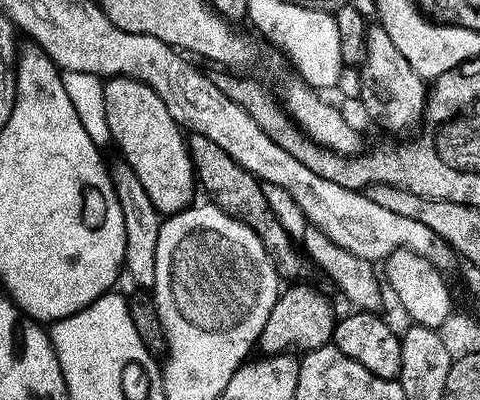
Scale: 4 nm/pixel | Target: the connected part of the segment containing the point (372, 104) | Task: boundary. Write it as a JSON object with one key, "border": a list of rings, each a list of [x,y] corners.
{"border":[[[380,26],[374,28],[366,31],[365,60],[357,72],[361,104],[369,117],[393,132],[401,132],[404,128],[416,129],[425,114],[427,81],[414,72],[403,54],[399,54],[395,42],[391,42],[391,34]]]}

